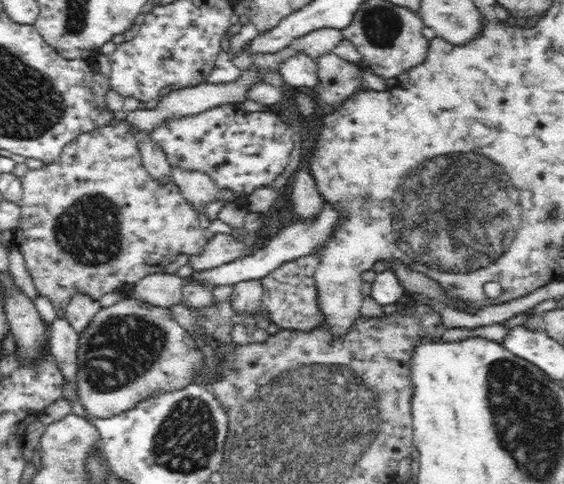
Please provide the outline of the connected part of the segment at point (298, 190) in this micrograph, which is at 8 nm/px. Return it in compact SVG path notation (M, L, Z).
M308 168L300 169L291 179L293 211L296 213L296 219L304 219L320 212L323 199L314 181L313 174Z

